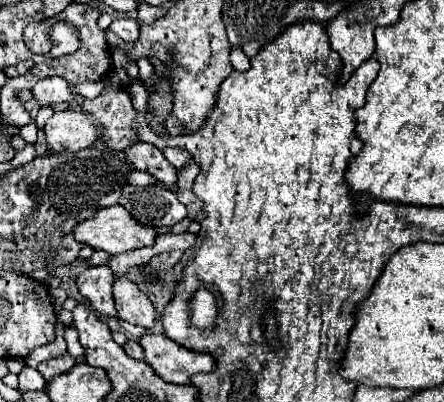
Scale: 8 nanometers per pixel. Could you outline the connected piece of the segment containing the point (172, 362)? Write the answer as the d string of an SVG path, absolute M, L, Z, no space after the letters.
M144 334L140 346L154 372L172 384L190 384L194 374L208 374L216 368L216 360L208 352L182 348L166 334Z

